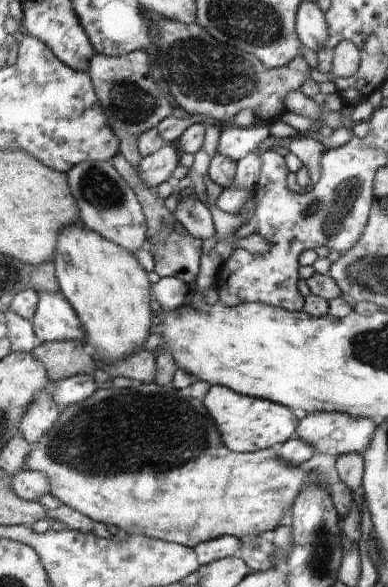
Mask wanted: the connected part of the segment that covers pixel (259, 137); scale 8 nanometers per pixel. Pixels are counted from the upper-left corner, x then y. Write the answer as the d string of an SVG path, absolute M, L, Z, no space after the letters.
M228 125L220 132L216 151L234 161L242 160L254 150L258 150L262 141L268 136L270 136L268 126L240 128Z

